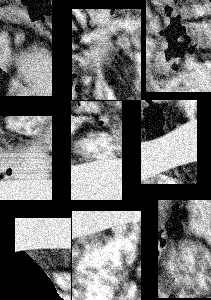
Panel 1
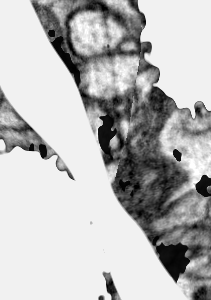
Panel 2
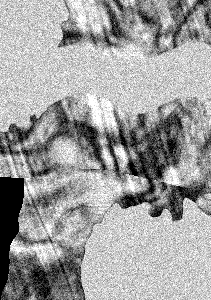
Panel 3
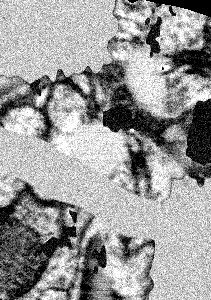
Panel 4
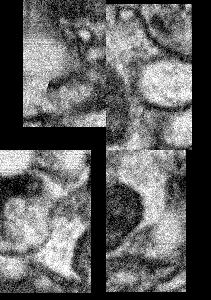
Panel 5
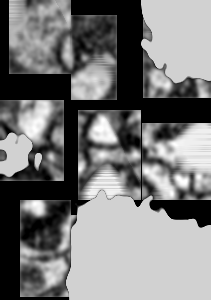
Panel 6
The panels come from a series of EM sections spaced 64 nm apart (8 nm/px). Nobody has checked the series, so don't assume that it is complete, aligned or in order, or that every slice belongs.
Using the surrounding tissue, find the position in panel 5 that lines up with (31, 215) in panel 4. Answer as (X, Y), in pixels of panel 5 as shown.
(136, 123)

